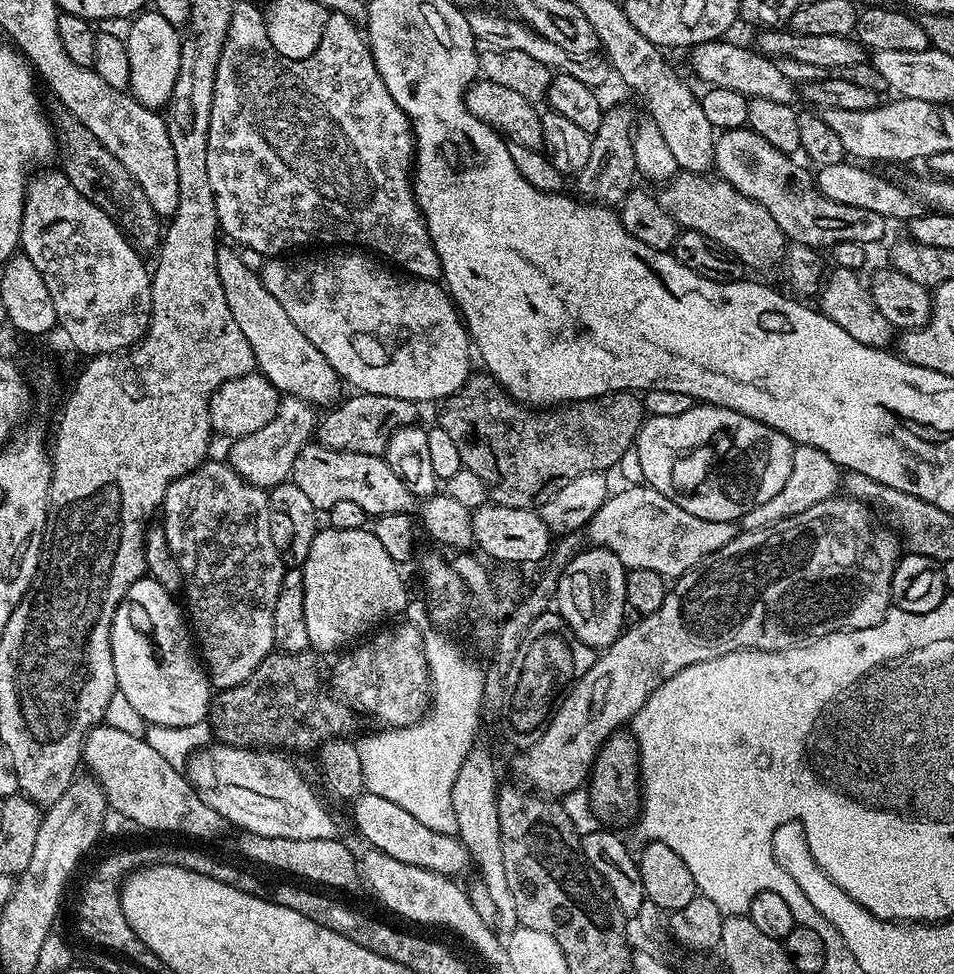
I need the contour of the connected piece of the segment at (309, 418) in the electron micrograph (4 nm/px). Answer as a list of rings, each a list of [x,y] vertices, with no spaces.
[[[284,396],[280,401],[280,408],[262,426],[262,430],[254,430],[254,434],[237,436],[228,448],[226,462],[246,482],[265,490],[285,483],[292,475],[294,458],[313,439],[318,423],[318,412],[313,405],[298,399],[296,396]]]

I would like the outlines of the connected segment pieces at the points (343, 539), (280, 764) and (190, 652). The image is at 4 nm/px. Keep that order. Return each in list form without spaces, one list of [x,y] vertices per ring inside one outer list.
[[[321,527],[314,542],[310,542],[310,550],[302,561],[302,571],[306,630],[310,634],[310,645],[317,653],[351,645],[355,636],[363,637],[377,627],[375,624],[379,620],[391,621],[396,618],[391,616],[399,612],[401,615],[410,603],[408,588],[400,577],[401,569],[392,561],[390,554],[386,554],[375,531],[367,527],[358,530]]]
[[[209,743],[207,748],[193,754],[186,765],[186,778],[200,797],[229,825],[237,824],[245,833],[270,838],[330,838],[337,839],[336,820],[328,813],[320,796],[311,788],[295,763],[287,760],[287,755],[276,750],[258,748],[235,748],[230,744]]]
[[[141,578],[134,582],[134,586],[130,586],[112,619],[110,646],[114,654],[116,687],[149,725],[194,726],[208,719],[208,706],[214,695],[208,673],[194,651],[194,640],[185,613],[182,608],[180,613],[176,599],[173,593],[158,586],[158,582]]]

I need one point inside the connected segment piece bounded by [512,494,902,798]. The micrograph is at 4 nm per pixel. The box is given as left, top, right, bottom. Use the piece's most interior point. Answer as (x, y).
(827, 570)

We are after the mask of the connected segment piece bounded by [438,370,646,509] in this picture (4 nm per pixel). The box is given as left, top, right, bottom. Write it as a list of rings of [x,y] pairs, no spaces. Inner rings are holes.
[[[487,371],[478,372],[469,375],[468,381],[439,405],[438,427],[446,430],[446,434],[450,434],[450,438],[457,444],[464,467],[474,470],[474,474],[482,478],[488,499],[493,504],[535,509],[579,475],[591,472],[604,474],[608,472],[607,468],[615,469],[622,454],[634,447],[636,435],[640,433],[646,419],[643,399],[636,392],[614,392],[579,400],[577,404],[529,410],[519,404]]]

